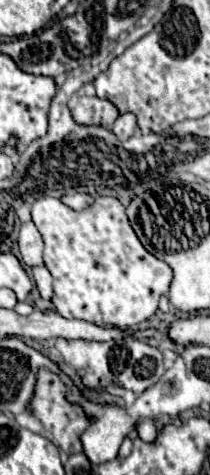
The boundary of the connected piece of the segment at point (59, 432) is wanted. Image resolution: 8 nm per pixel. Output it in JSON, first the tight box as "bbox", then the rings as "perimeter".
{"bbox":[30,370,90,454],"perimeter":[[[40,370],[38,372],[38,382],[36,382],[36,392],[34,392],[34,398],[30,402],[30,414],[34,418],[38,418],[44,428],[48,432],[52,432],[52,436],[56,438],[56,444],[62,452],[66,454],[76,454],[82,450],[82,442],[80,442],[80,434],[82,430],[90,424],[88,416],[82,412],[80,406],[76,404],[68,404],[66,398],[64,398],[64,392],[66,392],[66,386],[60,382],[60,378],[48,370]]]}

